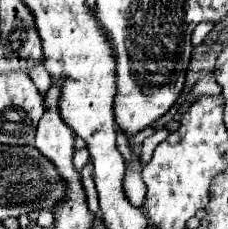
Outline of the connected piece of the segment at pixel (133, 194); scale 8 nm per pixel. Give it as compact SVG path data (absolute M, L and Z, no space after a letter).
M138 157L128 165L126 169L126 177L124 177L124 193L128 197L128 201L134 205L134 207L140 207L144 197L146 197L146 185L140 177L140 171L138 171Z

